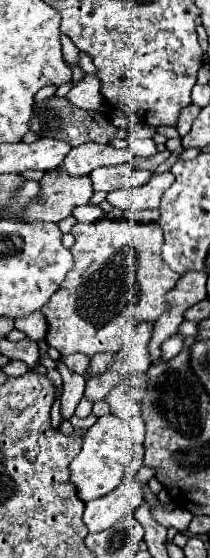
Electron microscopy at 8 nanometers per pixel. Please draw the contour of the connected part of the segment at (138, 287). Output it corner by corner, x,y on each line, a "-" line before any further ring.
102,218
90,224
74,224
72,236
76,238
74,246
70,248
74,256
74,268
66,274
60,288
52,294
50,302
42,308
48,332
46,342
48,346
56,348
61,356
83,353
89,358
95,354
118,352
122,348
122,336
134,332
136,322
156,322
166,312
164,296
168,290
176,286
182,278
180,272
170,270
162,260
162,230
156,222
152,224
138,224
132,220
108,220

